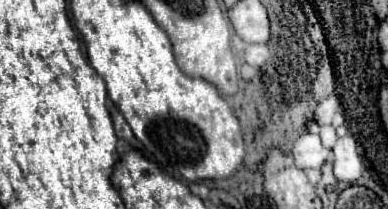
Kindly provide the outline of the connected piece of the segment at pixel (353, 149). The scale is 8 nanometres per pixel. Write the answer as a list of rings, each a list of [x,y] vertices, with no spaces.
[[[345,135],[343,139],[337,139],[335,147],[335,163],[333,163],[333,175],[337,181],[353,185],[363,175],[363,161],[357,155],[357,143],[353,135]]]

